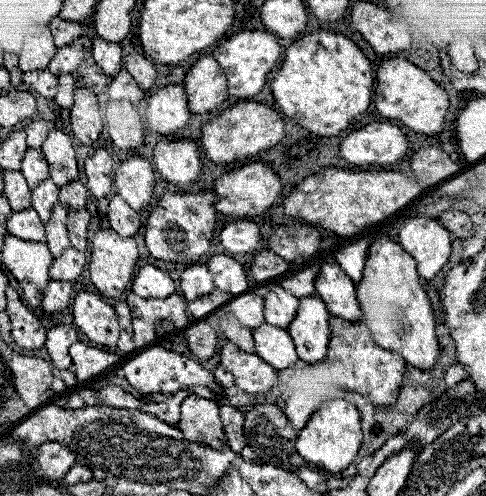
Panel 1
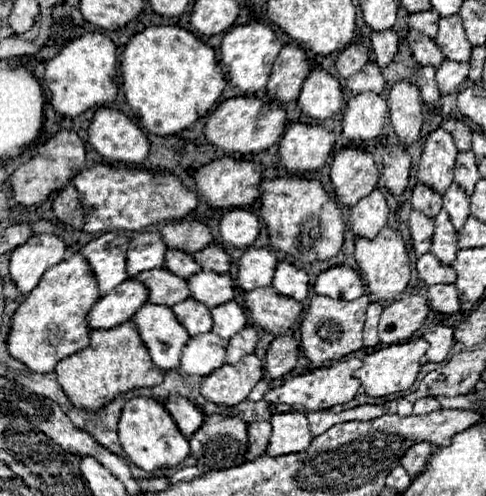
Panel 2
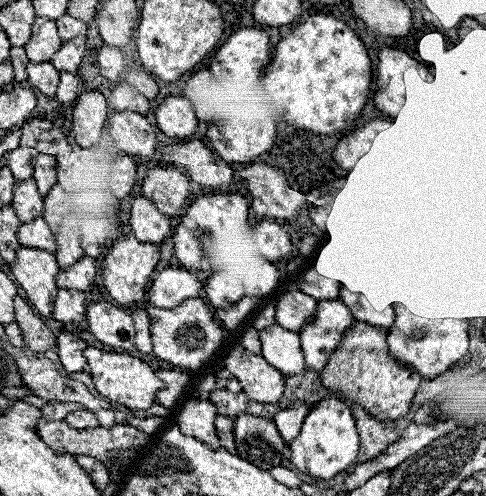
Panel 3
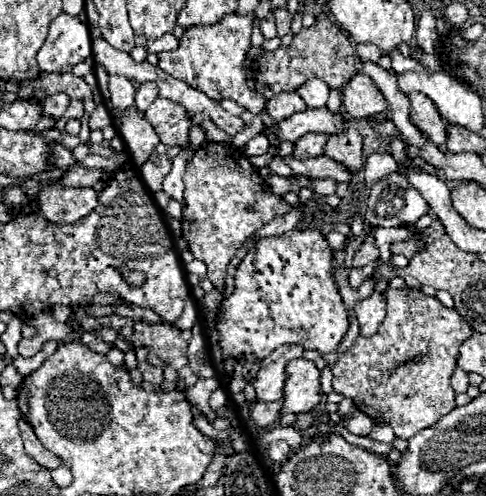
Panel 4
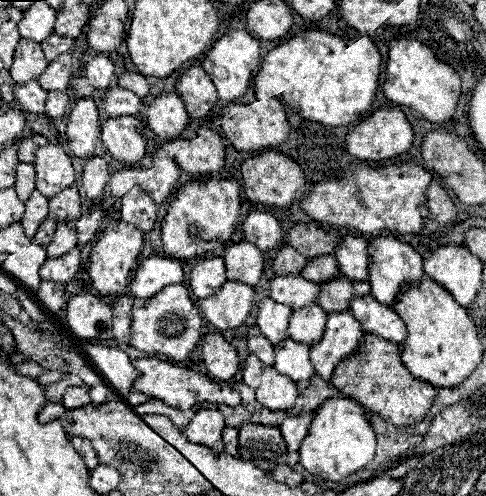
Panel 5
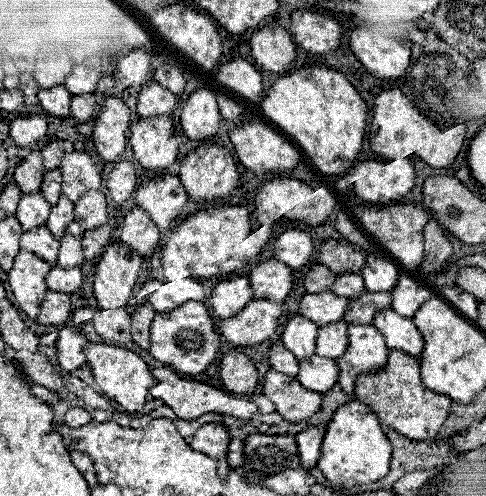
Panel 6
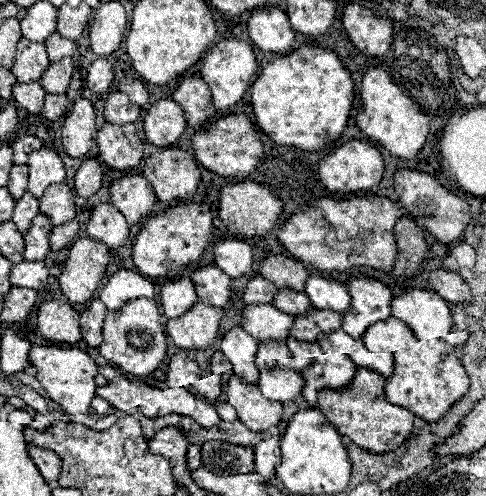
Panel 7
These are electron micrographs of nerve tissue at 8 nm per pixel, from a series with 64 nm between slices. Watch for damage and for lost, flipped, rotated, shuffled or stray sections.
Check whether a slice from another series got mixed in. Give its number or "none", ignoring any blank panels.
4

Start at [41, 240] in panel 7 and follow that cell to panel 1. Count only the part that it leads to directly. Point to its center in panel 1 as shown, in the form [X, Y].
[57, 233]

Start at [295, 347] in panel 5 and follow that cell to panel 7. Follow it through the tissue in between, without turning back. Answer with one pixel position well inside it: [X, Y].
[276, 384]

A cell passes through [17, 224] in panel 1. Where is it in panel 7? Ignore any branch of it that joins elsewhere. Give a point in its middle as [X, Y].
[6, 239]

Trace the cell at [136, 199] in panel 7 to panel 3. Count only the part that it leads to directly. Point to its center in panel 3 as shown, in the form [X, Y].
[167, 188]

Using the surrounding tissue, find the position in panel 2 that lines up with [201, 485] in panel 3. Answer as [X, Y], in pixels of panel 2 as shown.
[292, 493]

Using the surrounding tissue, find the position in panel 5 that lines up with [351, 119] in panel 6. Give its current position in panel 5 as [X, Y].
[368, 69]

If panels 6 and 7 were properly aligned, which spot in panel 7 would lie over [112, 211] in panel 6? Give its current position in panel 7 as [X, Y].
[76, 204]

